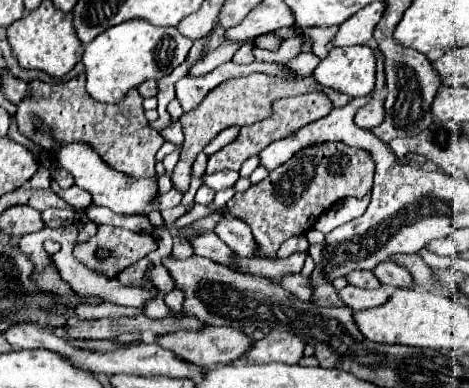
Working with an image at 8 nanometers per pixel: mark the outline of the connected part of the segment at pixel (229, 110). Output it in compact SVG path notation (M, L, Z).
M250 74L244 78L234 78L234 80L226 80L220 86L216 86L212 92L208 92L208 96L202 100L202 104L192 110L182 114L180 122L184 128L184 144L182 144L182 154L180 154L180 162L176 164L174 172L172 172L172 184L176 190L186 192L190 186L190 178L192 178L192 164L198 156L198 152L204 150L204 146L224 128L230 126L248 126L254 122L264 120L266 116L270 116L272 112L272 102L278 98L288 98L288 96L300 96L300 94L308 94L308 92L324 92L330 100L334 108L346 106L350 102L350 98L342 92L336 90L324 90L324 86L320 86L312 76L310 78L298 78L292 76L290 80L282 80L282 78L272 78L266 74Z

